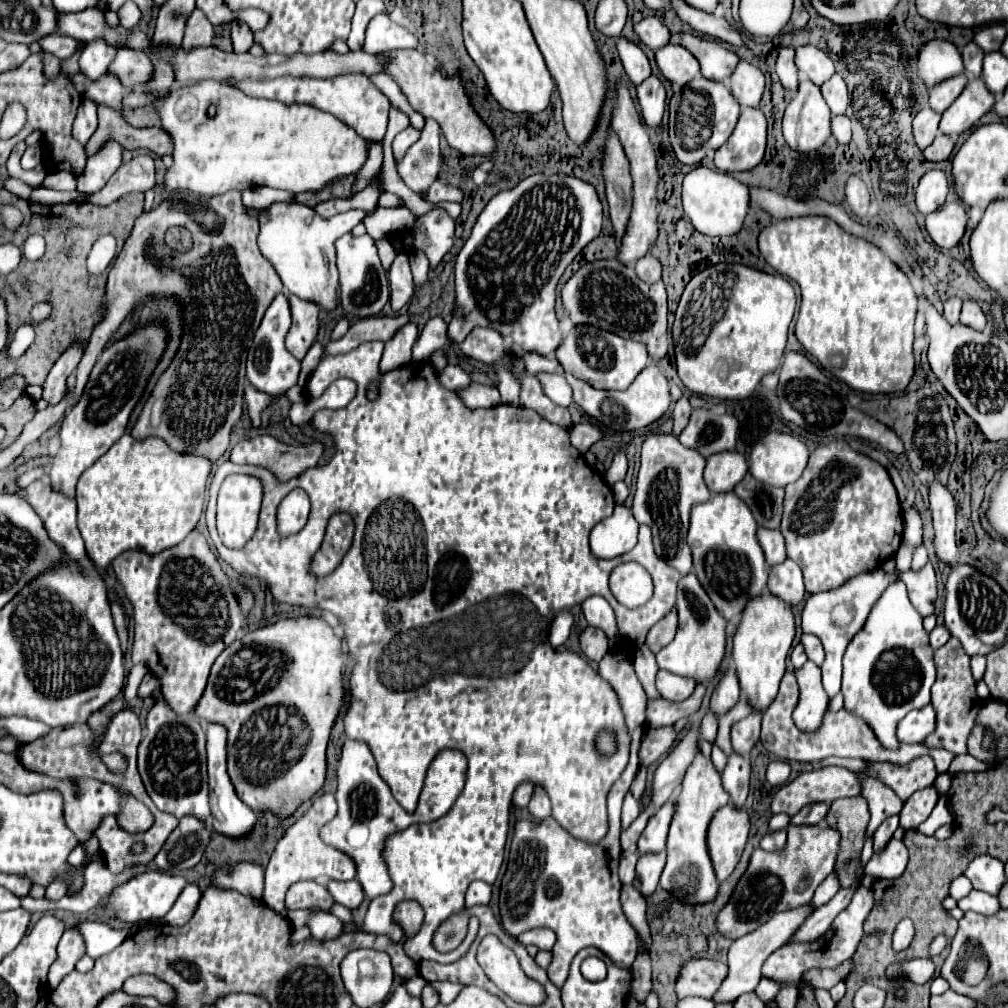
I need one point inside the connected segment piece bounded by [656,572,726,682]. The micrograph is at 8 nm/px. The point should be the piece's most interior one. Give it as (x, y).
(696, 652)

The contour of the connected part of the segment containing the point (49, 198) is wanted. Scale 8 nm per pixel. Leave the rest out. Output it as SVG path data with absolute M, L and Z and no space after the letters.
M36 188L32 192L32 202L40 202L40 204L62 204L66 202L66 196L62 192L50 190L50 188Z

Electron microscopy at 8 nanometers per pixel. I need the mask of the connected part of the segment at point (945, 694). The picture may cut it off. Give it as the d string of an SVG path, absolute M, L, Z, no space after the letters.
M950 638L942 648L934 652L938 678L932 686L932 706L936 710L936 730L924 740L926 746L946 748L958 754L966 754L966 738L970 736L976 714L982 706L982 700L976 694L976 684L970 672L970 656L960 648L956 638Z

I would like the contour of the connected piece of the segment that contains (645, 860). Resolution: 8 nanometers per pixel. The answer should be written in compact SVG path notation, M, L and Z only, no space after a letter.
M666 852L640 856L638 864L636 864L636 880L632 886L642 896L648 898L658 888L658 880L660 880L660 874L664 870L664 864L666 864Z

